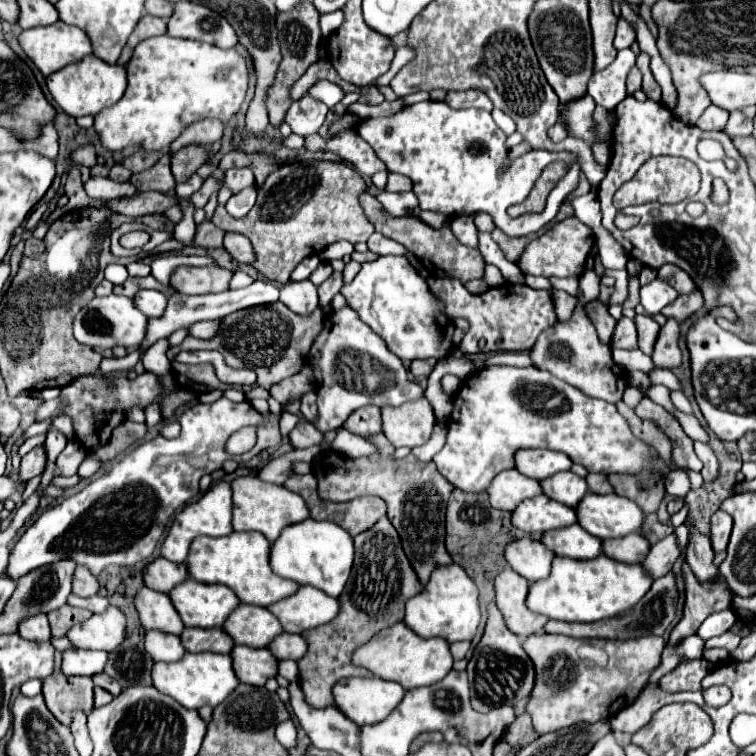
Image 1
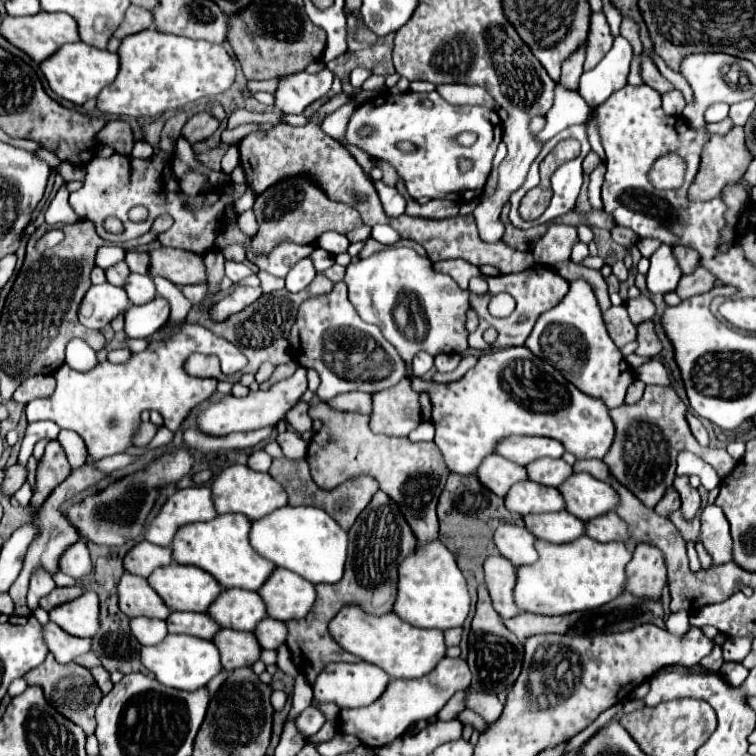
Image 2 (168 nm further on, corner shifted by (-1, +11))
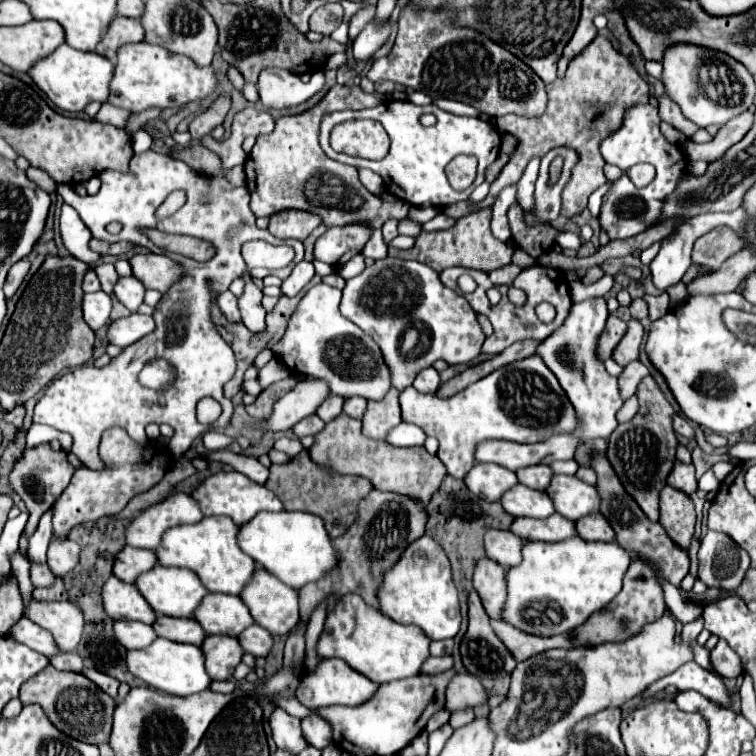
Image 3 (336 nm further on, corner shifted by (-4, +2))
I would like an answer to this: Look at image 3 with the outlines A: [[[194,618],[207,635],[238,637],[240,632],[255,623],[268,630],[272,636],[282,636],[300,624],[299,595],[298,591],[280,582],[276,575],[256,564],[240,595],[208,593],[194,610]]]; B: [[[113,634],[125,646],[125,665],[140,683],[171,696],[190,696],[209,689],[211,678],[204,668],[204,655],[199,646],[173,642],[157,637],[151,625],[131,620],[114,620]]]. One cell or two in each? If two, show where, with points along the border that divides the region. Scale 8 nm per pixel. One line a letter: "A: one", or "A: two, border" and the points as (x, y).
A: two, border (239, 595), (239, 599), (251, 614), (254, 622)
B: two, border (156, 636), (144, 647), (127, 650)

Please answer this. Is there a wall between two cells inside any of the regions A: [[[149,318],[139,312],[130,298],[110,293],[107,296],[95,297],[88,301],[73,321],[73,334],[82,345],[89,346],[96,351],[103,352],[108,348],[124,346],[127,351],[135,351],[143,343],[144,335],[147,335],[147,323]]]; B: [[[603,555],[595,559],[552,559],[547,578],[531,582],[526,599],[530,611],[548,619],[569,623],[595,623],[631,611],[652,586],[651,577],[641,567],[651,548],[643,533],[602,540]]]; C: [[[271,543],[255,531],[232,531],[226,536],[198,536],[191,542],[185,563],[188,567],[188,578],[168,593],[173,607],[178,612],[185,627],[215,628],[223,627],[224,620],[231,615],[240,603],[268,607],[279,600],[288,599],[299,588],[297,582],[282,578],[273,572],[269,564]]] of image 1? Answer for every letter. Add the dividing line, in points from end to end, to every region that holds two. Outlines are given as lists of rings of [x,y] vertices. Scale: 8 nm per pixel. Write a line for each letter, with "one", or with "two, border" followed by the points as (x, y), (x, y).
A: one
B: two, border (603, 555), (605, 554), (620, 562), (640, 564)
C: two, border (188, 577), (191, 576), (198, 581), (207, 583), (222, 583), (241, 602)

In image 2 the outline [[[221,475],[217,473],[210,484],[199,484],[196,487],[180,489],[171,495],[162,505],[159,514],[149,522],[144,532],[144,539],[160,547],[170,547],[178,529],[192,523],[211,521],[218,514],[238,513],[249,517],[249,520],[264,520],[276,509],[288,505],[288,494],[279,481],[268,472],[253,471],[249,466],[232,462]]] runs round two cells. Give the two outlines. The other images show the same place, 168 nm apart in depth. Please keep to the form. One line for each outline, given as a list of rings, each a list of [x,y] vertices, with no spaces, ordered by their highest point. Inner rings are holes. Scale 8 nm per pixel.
[[[232,462],[221,475],[217,473],[210,483],[215,509],[220,515],[238,513],[249,517],[249,520],[264,520],[266,516],[276,512],[276,509],[288,505],[288,494],[279,481],[268,472],[253,471],[249,466]]]
[[[210,484],[180,489],[162,505],[159,514],[149,522],[144,539],[160,547],[170,547],[178,529],[192,523],[218,517]]]

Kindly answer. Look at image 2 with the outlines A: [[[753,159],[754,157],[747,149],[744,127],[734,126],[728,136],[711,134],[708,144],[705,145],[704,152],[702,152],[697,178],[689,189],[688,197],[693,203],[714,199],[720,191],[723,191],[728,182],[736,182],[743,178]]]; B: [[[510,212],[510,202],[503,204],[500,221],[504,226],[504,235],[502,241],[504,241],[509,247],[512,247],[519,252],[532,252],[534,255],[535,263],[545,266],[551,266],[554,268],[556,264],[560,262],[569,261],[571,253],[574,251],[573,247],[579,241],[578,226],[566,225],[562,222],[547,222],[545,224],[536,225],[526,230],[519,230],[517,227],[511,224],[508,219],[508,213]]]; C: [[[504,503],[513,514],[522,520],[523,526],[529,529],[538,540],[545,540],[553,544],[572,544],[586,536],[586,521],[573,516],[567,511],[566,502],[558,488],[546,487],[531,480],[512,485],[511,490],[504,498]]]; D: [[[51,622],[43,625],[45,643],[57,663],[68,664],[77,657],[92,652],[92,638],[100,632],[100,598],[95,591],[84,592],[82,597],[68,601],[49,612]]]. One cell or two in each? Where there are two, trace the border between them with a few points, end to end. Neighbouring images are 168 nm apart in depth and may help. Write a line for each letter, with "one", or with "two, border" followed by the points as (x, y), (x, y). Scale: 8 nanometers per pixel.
A: one
B: two, border (551, 223), (534, 243), (532, 251)
C: two, border (565, 510), (531, 513), (521, 519)
D: two, border (51, 622), (54, 621), (71, 635), (91, 638)

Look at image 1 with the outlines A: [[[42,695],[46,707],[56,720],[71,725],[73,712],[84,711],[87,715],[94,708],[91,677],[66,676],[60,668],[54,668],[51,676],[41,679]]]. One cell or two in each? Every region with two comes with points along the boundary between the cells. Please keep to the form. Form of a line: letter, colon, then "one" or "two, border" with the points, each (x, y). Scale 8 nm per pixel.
A: one

